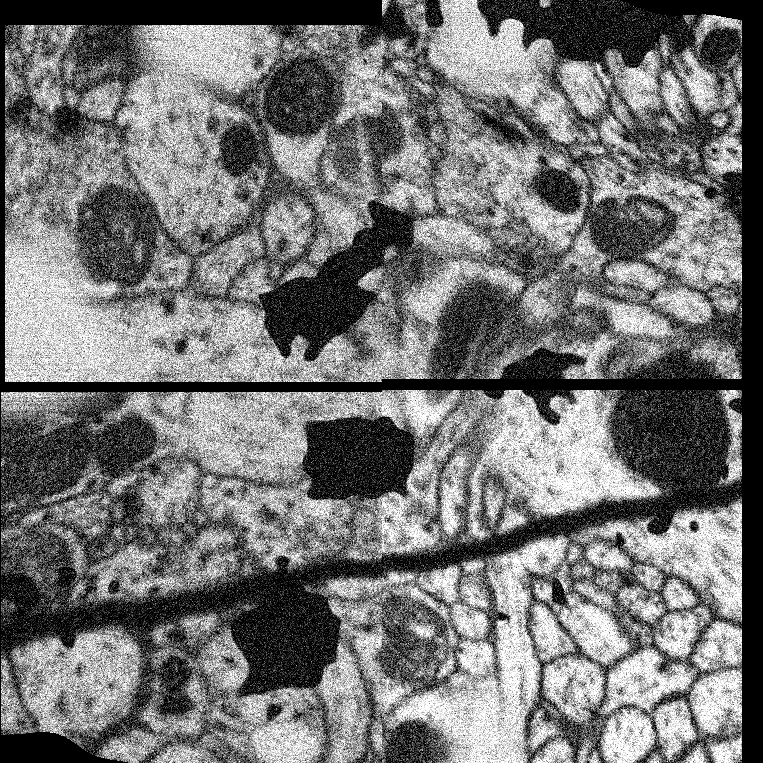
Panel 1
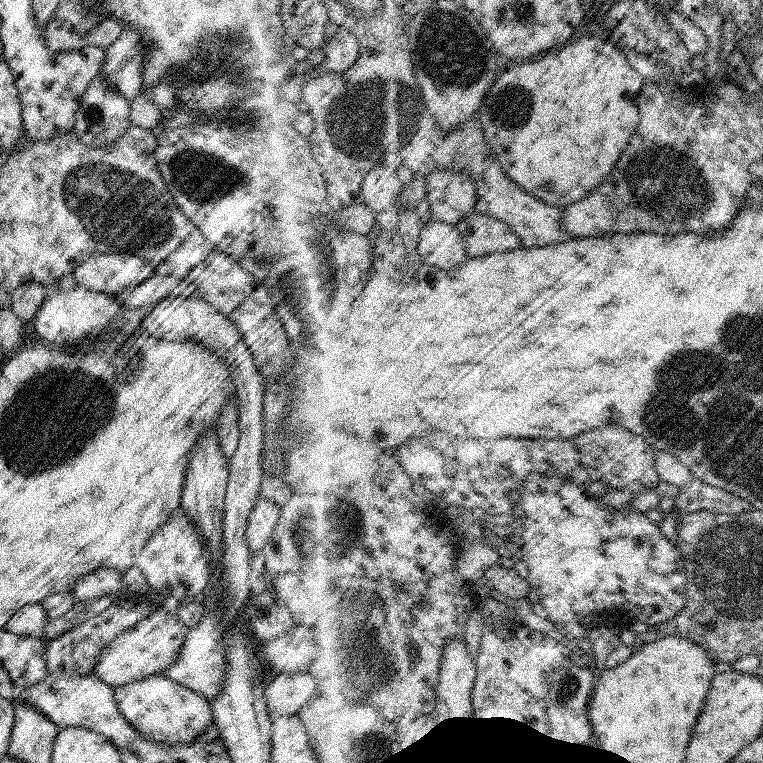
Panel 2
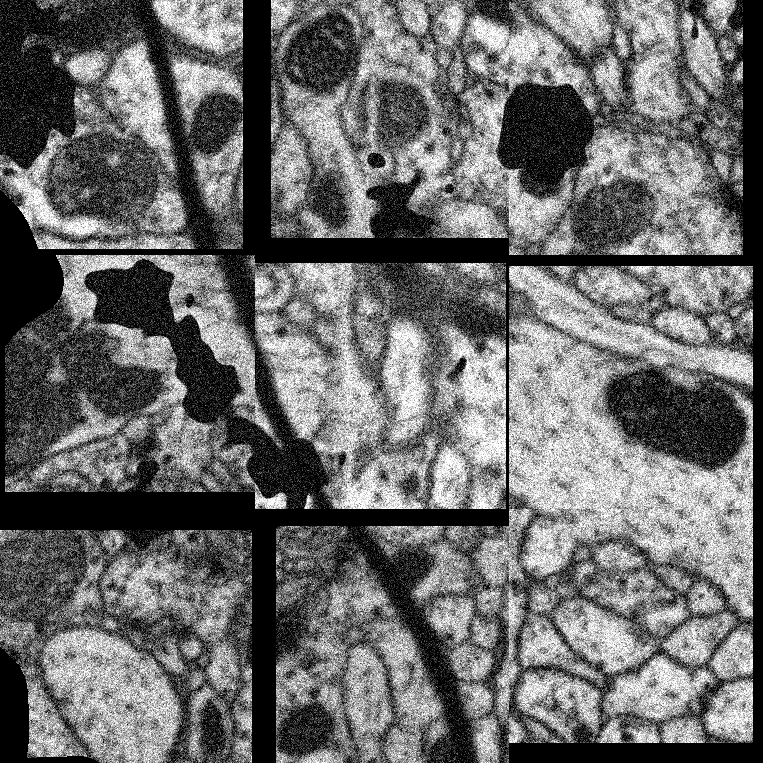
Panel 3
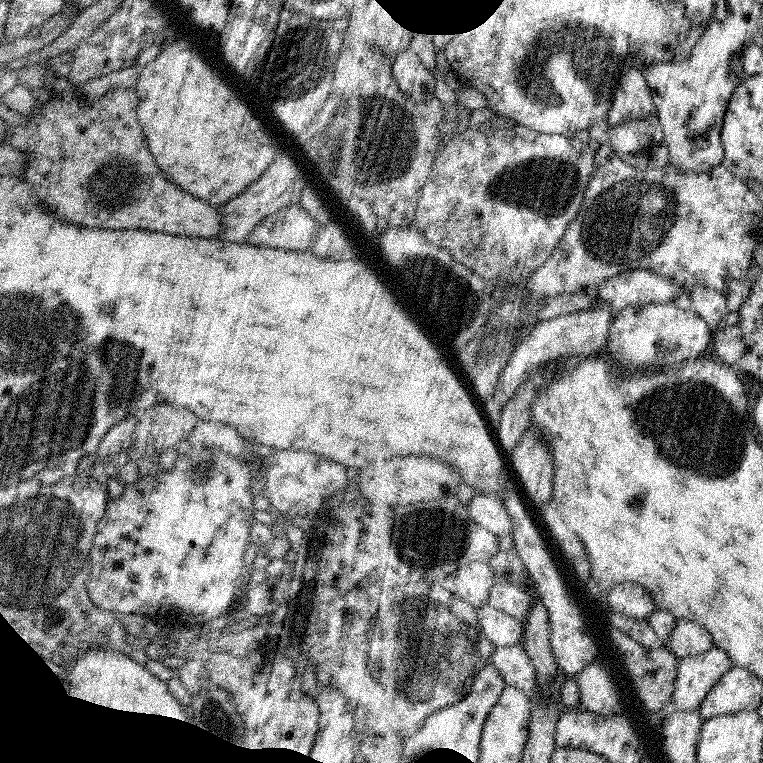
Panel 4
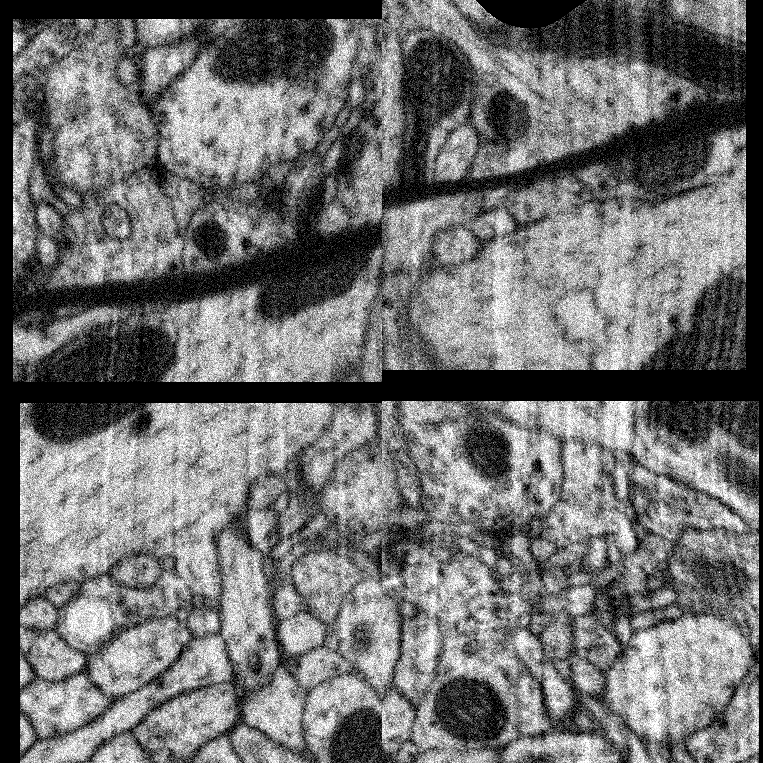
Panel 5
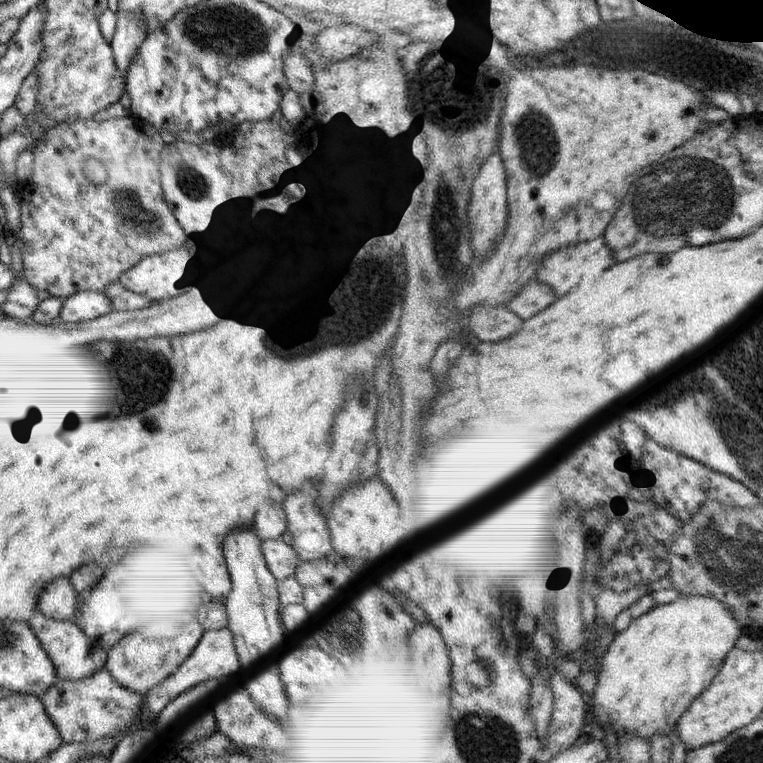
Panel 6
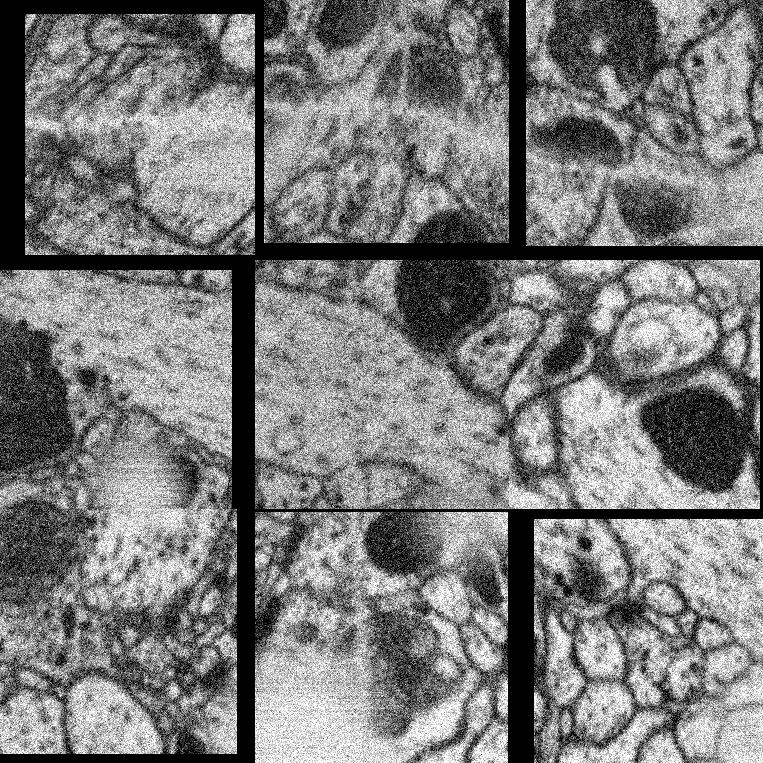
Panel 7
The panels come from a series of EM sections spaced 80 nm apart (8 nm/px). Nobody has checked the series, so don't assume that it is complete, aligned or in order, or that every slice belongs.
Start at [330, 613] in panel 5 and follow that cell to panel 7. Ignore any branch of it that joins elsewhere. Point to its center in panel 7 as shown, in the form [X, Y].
[449, 595]

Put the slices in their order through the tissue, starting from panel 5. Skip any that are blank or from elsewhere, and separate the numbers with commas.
5, 6, 3, 1, 2, 4, 7

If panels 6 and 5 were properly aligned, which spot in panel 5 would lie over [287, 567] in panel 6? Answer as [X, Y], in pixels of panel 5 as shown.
[278, 538]

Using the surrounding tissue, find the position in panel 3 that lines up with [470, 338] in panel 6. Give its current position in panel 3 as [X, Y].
[279, 312]

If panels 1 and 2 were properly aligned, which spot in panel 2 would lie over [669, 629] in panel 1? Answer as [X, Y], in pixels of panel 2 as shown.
[34, 652]

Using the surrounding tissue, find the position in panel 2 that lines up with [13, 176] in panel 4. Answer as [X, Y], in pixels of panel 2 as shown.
[762, 172]

